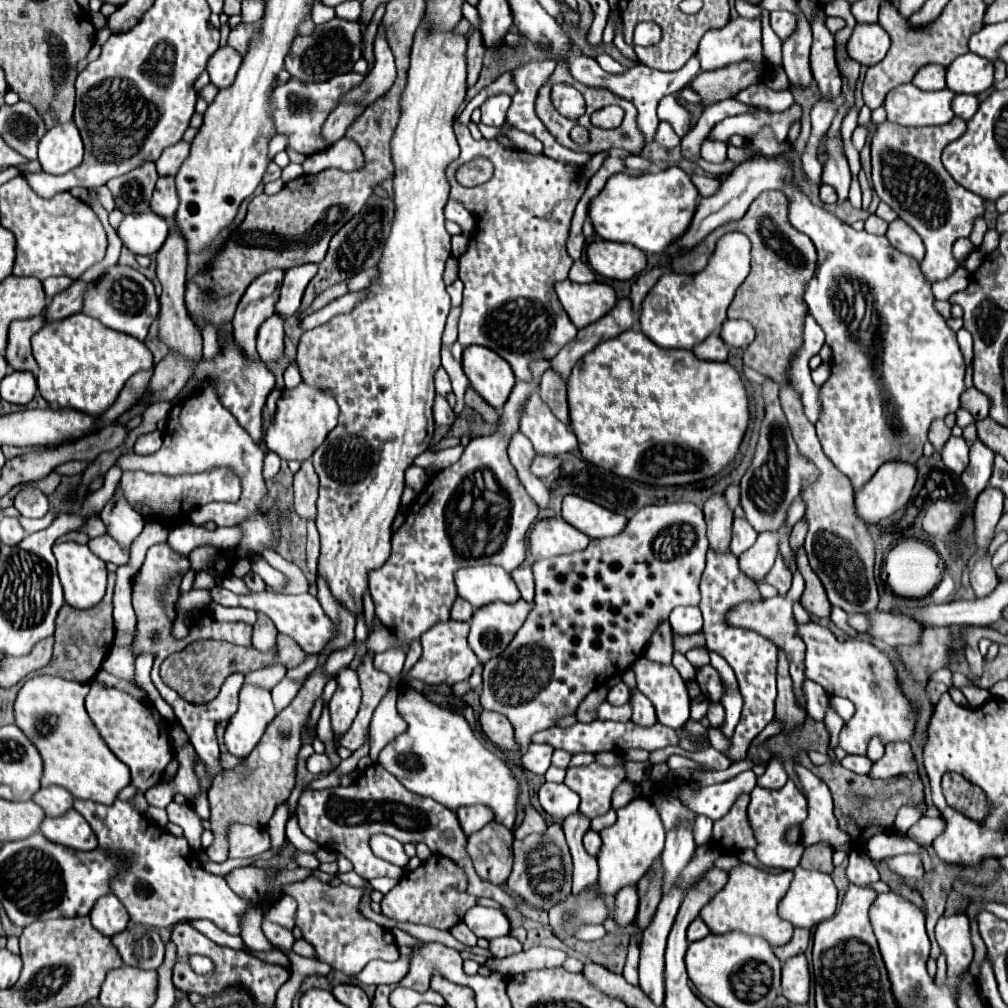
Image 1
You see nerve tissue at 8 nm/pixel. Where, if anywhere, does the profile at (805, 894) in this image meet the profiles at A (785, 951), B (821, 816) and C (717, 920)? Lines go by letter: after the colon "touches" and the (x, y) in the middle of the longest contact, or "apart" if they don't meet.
A: touches (803, 927)
B: apart
C: touches (781, 899)

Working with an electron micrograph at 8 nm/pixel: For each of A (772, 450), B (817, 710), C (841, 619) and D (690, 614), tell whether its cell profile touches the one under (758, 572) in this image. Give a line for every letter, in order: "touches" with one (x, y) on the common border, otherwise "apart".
A: touches (769, 532)
B: apart
C: apart
D: apart

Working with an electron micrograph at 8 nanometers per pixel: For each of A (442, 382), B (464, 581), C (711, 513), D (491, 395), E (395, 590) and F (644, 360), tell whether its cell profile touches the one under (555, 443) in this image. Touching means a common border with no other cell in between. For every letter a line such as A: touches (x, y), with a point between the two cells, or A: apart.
A: apart
B: apart
C: apart
D: apart
E: touches (524, 408)
F: touches (575, 436)

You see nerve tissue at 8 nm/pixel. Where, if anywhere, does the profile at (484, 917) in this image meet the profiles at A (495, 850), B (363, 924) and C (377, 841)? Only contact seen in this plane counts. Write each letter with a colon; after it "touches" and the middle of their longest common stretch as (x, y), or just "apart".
A: apart
B: apart
C: apart

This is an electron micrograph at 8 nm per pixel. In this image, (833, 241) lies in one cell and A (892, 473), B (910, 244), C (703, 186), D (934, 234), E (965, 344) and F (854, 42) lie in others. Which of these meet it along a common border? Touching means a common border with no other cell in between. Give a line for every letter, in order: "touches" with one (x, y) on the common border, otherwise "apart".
A: touches (885, 463)
B: touches (900, 250)
C: touches (714, 192)
D: touches (923, 275)
E: touches (959, 349)
F: apart

